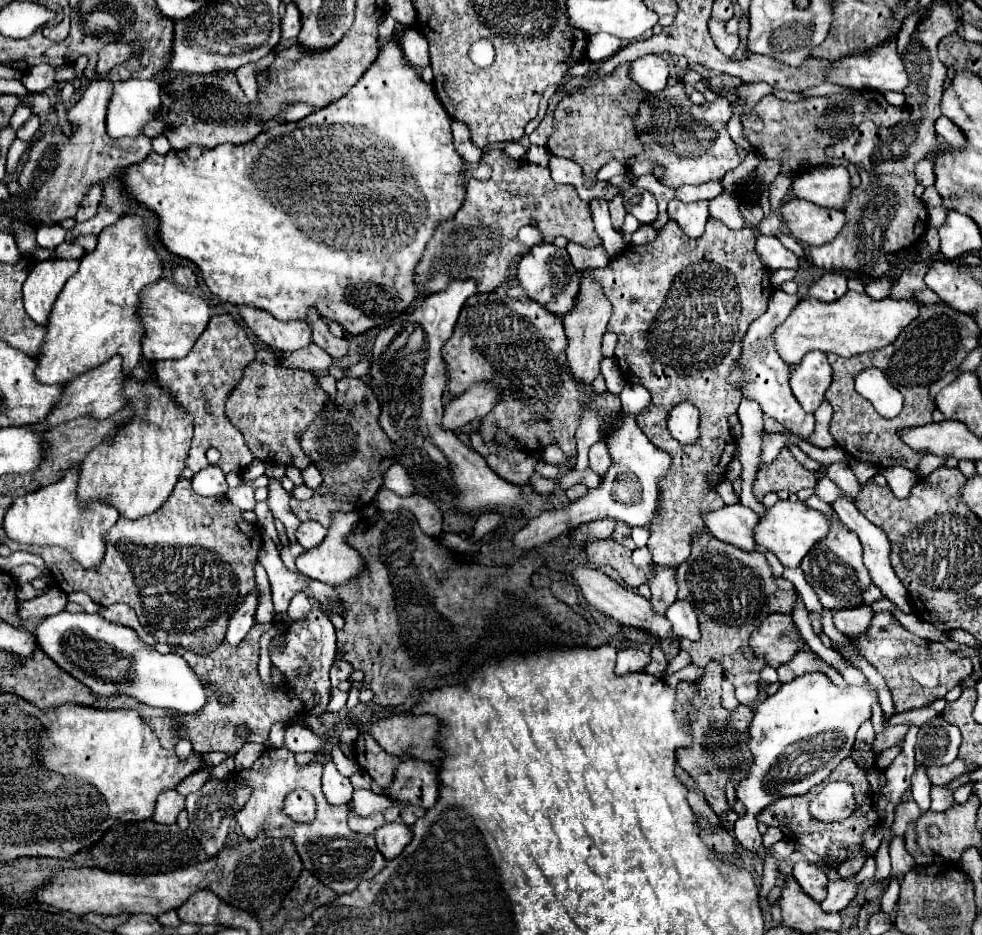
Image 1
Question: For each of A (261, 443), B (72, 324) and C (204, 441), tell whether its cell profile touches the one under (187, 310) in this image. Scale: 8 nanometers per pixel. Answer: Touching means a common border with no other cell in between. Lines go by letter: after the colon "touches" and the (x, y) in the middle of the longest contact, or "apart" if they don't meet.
A: apart
B: touches (138, 313)
C: touches (190, 349)

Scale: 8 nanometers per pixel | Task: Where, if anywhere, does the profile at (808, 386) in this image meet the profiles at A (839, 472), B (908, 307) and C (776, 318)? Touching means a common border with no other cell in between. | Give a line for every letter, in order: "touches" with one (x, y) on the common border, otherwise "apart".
A: apart
B: touches (808, 353)
C: touches (795, 397)

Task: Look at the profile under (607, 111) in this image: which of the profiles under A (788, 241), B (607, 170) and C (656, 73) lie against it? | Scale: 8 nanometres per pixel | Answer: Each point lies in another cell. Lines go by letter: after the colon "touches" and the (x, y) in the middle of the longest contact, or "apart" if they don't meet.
A: apart
B: touches (606, 163)
C: touches (634, 81)

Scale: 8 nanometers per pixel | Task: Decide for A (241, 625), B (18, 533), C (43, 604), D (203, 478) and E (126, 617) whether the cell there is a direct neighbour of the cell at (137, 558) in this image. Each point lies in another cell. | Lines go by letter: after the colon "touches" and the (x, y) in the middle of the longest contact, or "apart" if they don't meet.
A: touches (235, 610)
B: touches (74, 557)
C: touches (61, 589)
D: touches (203, 495)
E: touches (136, 614)

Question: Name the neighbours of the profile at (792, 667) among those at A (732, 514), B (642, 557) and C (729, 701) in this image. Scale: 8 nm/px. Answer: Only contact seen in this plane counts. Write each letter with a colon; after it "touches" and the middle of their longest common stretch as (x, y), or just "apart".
A: apart
B: apart
C: apart

